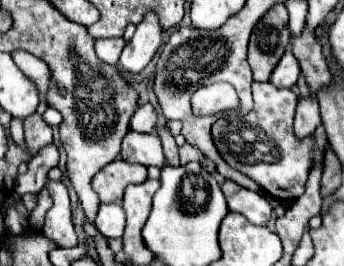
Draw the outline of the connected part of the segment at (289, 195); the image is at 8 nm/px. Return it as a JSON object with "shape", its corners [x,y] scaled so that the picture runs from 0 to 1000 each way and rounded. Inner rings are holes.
{"shape":[[[741,308],[735,316],[735,368],[741,398],[724,429],[666,429],[648,444],[631,444],[631,459],[613,481],[625,556],[648,586],[648,602],[741,677],[765,714],[776,714],[794,744],[840,759],[863,752],[892,684],[892,654],[904,639],[904,519],[869,534],[852,504],[852,436],[863,368],[846,338],[811,338],[788,323],[782,308]],[[712,481],[741,481],[753,504],[706,504]]]}

